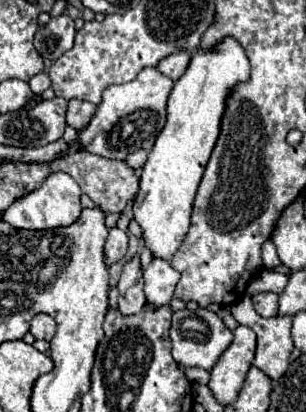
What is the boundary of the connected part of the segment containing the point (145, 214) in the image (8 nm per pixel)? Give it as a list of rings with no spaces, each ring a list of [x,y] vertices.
[[[224,37],[212,49],[208,49],[208,51],[198,49],[196,53],[192,53],[186,73],[174,83],[172,93],[168,97],[168,121],[166,121],[164,129],[160,131],[154,147],[150,149],[148,161],[146,161],[142,177],[140,177],[140,191],[134,201],[134,219],[142,227],[144,243],[148,249],[152,249],[154,257],[162,257],[162,259],[170,261],[174,257],[174,253],[178,251],[184,235],[188,233],[194,195],[196,195],[198,183],[202,179],[202,173],[206,169],[206,163],[212,155],[212,149],[218,141],[220,123],[222,123],[222,117],[226,111],[226,101],[232,95],[234,87],[248,79],[250,79],[250,61],[246,57],[244,47],[238,43],[238,39]]]

